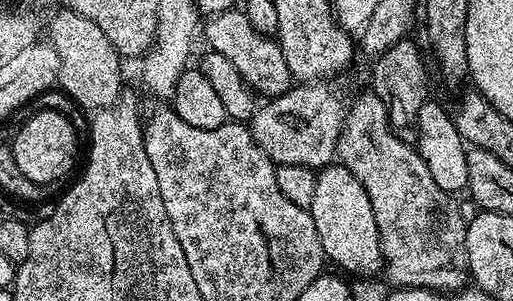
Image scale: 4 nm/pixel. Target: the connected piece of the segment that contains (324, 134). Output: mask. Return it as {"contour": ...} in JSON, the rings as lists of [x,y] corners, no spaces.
{"contour":[[[296,83],[280,97],[265,100],[252,116],[254,139],[273,165],[297,165],[321,170],[337,160],[338,139],[344,130],[346,101],[328,83]]]}

